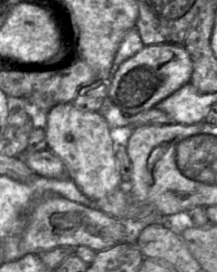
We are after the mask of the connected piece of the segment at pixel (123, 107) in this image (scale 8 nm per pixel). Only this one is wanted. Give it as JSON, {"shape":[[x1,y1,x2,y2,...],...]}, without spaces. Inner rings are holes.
{"shape":[[146,45,120,65,111,78,108,95,99,112,116,132,117,138,125,140,132,118,190,83,192,72,193,63,183,45]]}

